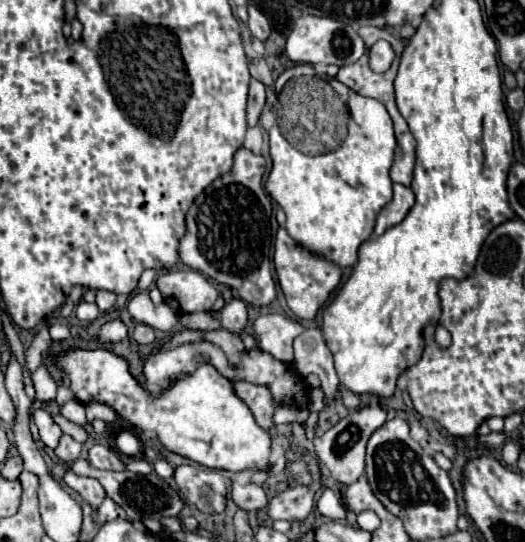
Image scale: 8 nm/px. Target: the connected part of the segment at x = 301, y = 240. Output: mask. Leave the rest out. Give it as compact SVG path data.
M354 90L348 92L348 138L344 144L326 154L302 154L290 146L278 126L268 130L272 170L266 190L286 214L286 230L298 246L334 262L336 266L354 266L356 252L372 236L378 212L392 200L390 166L394 162L396 138L386 108Z

